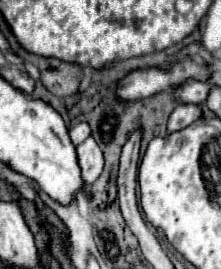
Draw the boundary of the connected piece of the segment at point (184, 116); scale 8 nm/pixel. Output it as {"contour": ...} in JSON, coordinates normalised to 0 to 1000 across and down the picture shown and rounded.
{"contour":[[[814,387],[760,439],[760,491],[805,491],[887,454],[905,431],[914,416],[905,401],[887,401],[887,387]]]}

